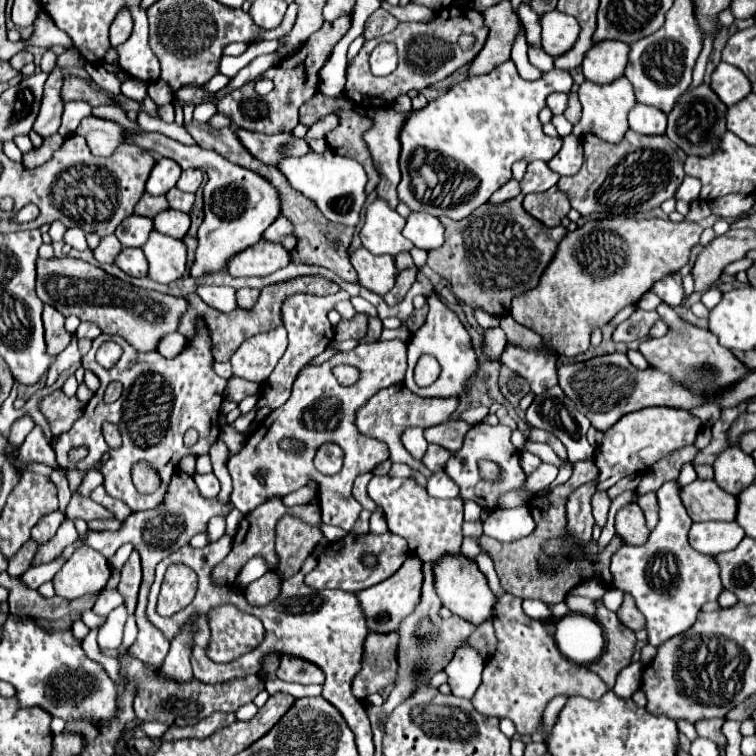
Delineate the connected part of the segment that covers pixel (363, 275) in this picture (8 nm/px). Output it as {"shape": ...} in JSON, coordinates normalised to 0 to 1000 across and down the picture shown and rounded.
{"shape":[[[476,327],[463,337],[463,343],[479,380],[500,390],[511,390],[521,380],[526,358],[519,337],[492,337],[487,329]]]}

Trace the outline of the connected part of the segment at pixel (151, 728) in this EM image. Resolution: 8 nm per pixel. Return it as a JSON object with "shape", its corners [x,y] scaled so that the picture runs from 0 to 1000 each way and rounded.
{"shape":[[[190,956],[185,964],[190,964],[198,975],[214,975],[225,962],[222,959],[217,959],[217,956]]]}

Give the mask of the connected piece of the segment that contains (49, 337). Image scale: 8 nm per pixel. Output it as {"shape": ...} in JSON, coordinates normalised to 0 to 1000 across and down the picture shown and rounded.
{"shape":[[[58,403],[56,425],[58,425],[58,443],[61,443],[63,467],[77,470],[93,454],[93,440],[85,433],[85,417],[79,411],[74,411],[69,403]]]}

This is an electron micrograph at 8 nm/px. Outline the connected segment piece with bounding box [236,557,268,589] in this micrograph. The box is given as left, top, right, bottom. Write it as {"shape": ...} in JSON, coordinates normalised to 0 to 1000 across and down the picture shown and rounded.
{"shape":[[[336,737],[336,739],[331,739],[331,742],[320,750],[312,771],[323,779],[331,769],[336,769],[339,763],[347,763],[349,758],[354,758],[354,745],[352,745],[352,739],[349,739],[349,737],[344,737],[344,739]]]}

